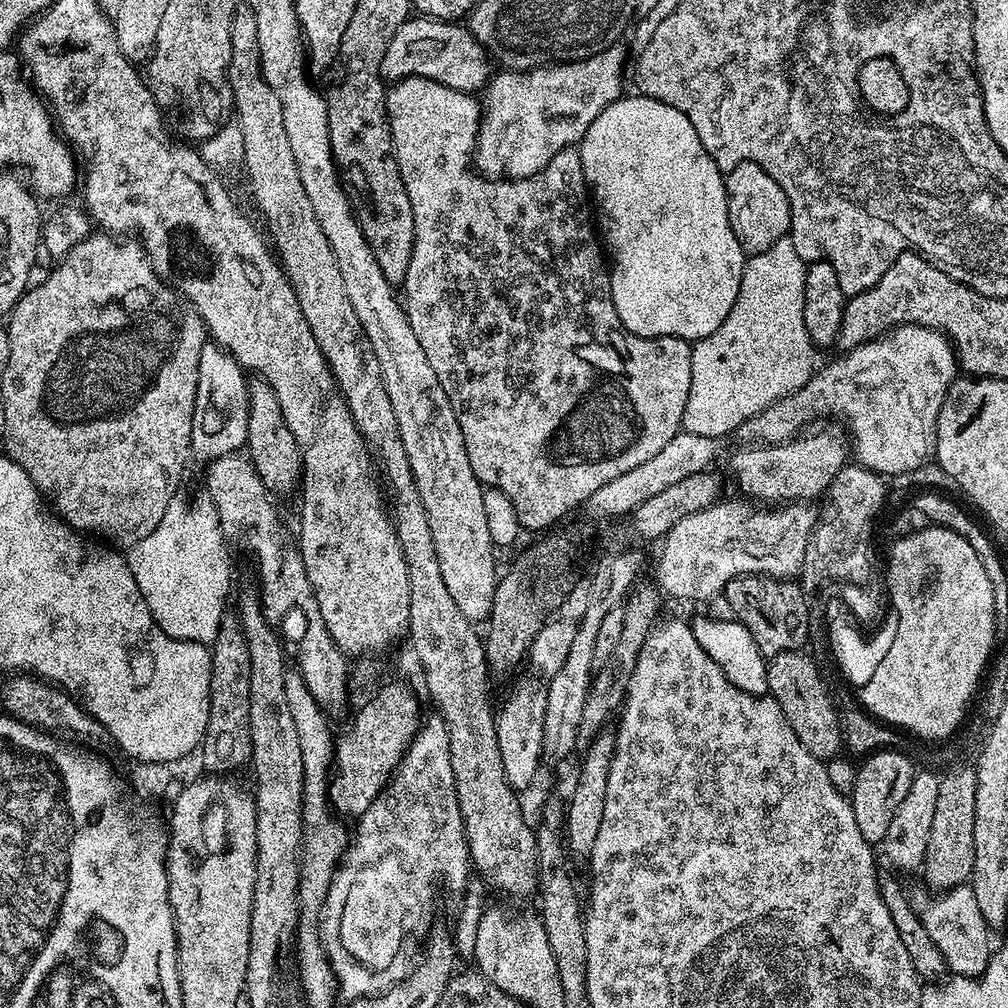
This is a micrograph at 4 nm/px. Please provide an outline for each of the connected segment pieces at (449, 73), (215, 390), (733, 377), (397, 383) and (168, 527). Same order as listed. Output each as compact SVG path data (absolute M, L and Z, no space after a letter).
M422 15L408 19L396 31L395 38L386 50L380 63L381 77L385 81L395 82L421 76L442 82L459 92L479 93L493 75L494 64L492 60L488 61L488 49L476 40L467 27L460 26L456 22L434 20Z
M205 343L200 359L200 381L198 382L198 394L194 406L194 418L192 419L192 450L191 455L203 462L211 462L220 456L231 456L239 453L248 442L248 403L249 381L243 380L246 376L245 369L241 368L227 351L221 350L215 343Z
M785 238L774 242L774 246L770 246L761 252L753 252L745 259L744 273L742 274L742 282L738 290L738 298L734 302L734 306L730 310L730 314L724 317L722 326L718 326L718 330L714 330L714 334L710 334L706 338L695 341L692 344L692 361L690 362L690 394L686 398L686 410L684 411L683 431L690 434L698 434L699 436L714 436L723 438L724 435L735 433L742 422L746 422L752 416L757 416L765 408L769 408L775 404L777 400L783 396L789 396L791 392L796 392L802 386L806 386L806 382L814 375L814 367L812 368L812 351L814 345L810 334L806 330L806 318L804 317L804 295L806 294L806 274L808 273L808 264L798 254L798 250L794 250L791 239Z
M375 262L372 265L372 272L368 272L368 268L356 268L356 276L342 276L342 282L347 300L355 312L357 325L365 341L368 340L371 348L376 351L376 360L380 363L378 372L382 377L382 386L390 398L390 406L394 406L394 418L398 422L402 446L406 446L406 458L410 458L412 477L422 498L426 518L430 522L430 534L434 538L438 566L442 566L442 582L446 582L450 598L458 602L458 610L462 610L467 620L487 621L491 614L498 579L495 556L497 553L490 538L490 526L486 524L485 489L470 466L466 446L460 448L460 441L463 438L462 430L456 421L456 410L452 404L444 404L444 399L448 396L440 396L442 386L436 388L438 378L432 380L434 366L430 366L430 362L424 364L426 354L420 356L422 346L409 324L401 301L397 297L395 300L392 296L392 286L382 274L381 267Z
M201 494L197 500L188 501L182 496L172 497L162 522L145 540L127 549L126 559L159 628L175 640L193 640L210 646L226 615L224 607L232 588L232 560L211 498Z

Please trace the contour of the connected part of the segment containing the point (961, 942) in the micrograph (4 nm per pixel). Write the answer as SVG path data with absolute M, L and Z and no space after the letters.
M961 886L941 891L939 894L924 892L911 893L910 903L926 934L930 934L934 946L942 950L942 958L948 963L949 969L957 976L980 977L990 959L990 929L982 918L982 910L978 910L978 898L974 898L974 890L971 886Z

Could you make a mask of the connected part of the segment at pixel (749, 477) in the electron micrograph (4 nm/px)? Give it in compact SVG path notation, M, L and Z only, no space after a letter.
M832 422L829 428L816 428L813 432L805 431L803 434L797 435L795 438L787 441L781 442L779 444L774 444L771 446L744 446L741 447L741 452L736 452L732 456L732 472L736 475L736 484L741 488L742 491L745 492L748 496L753 496L756 500L772 500L768 502L812 502L815 501L815 496L818 492L819 494L824 494L829 486L831 486L831 482L833 478L838 475L840 471L844 468L845 465L849 463L850 460L850 440L846 435L845 429L841 427L839 423Z

